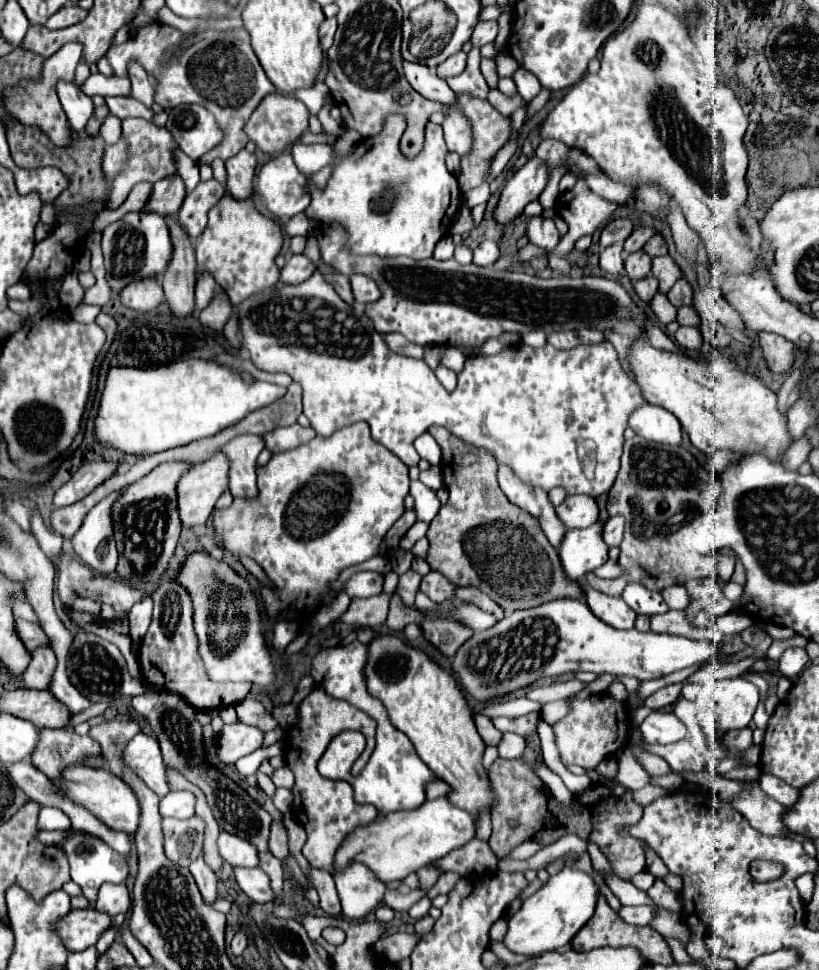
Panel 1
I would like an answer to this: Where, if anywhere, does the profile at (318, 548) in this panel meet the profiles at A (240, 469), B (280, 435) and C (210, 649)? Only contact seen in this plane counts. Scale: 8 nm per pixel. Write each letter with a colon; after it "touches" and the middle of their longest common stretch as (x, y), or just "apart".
A: touches (257, 490)
B: touches (295, 447)
C: touches (261, 604)

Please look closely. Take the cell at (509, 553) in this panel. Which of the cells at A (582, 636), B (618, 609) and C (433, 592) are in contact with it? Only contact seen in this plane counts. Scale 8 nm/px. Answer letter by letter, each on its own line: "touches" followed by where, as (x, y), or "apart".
A: touches (544, 603)
B: touches (580, 588)
C: touches (444, 576)

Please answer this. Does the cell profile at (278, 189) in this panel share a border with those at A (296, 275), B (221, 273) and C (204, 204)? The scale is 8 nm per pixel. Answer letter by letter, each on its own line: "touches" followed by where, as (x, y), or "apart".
A: apart
B: touches (271, 216)
C: apart

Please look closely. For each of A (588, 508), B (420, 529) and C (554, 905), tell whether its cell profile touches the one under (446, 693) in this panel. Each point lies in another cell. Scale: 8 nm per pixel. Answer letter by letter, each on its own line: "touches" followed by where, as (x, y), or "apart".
A: apart
B: apart
C: apart

